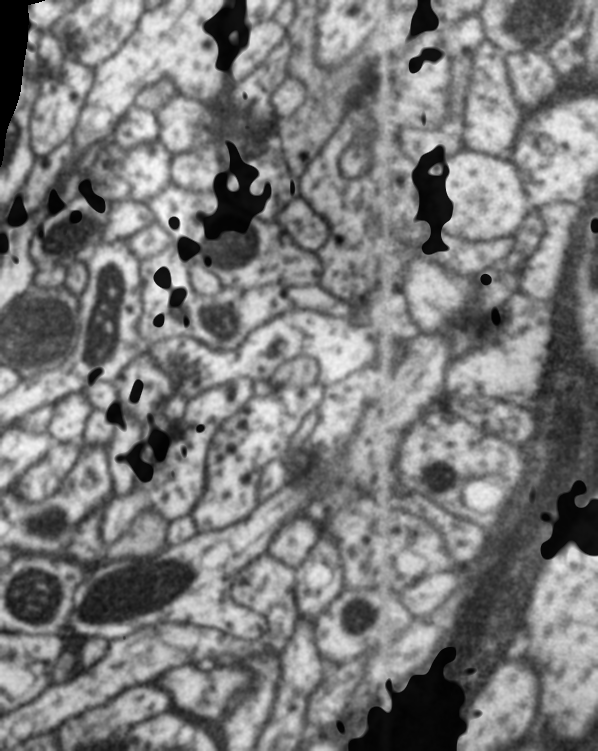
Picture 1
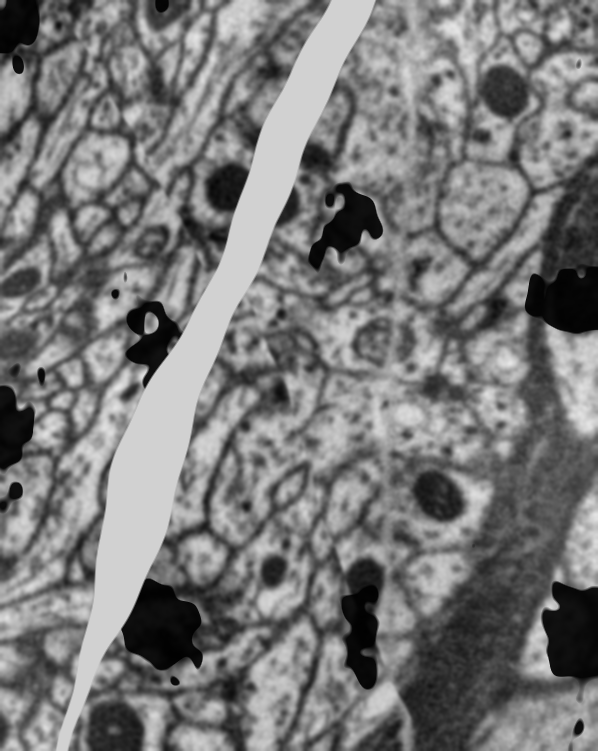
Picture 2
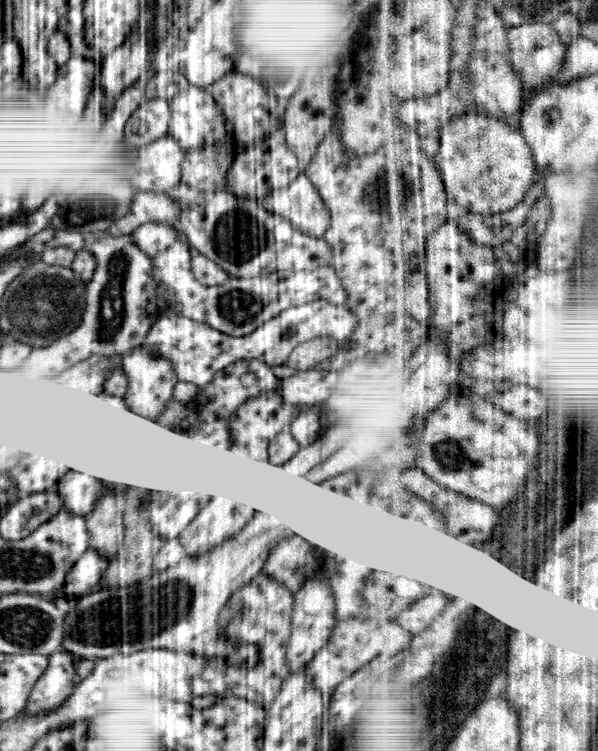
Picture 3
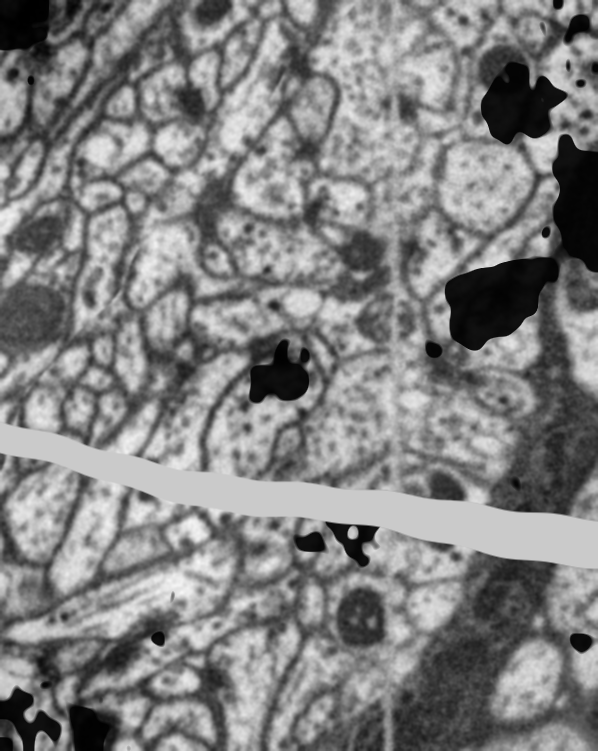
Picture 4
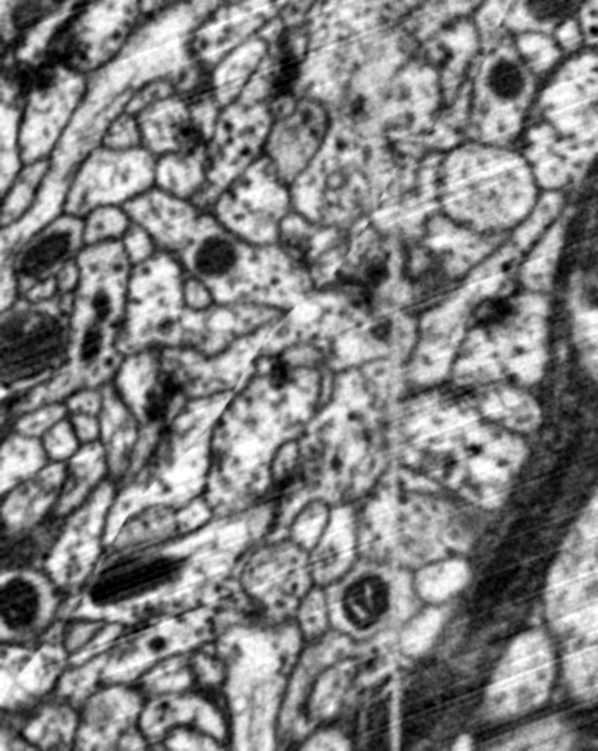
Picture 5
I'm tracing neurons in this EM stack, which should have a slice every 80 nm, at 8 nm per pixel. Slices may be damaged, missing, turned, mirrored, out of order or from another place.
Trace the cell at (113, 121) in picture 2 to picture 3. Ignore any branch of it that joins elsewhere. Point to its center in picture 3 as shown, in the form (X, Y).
(151, 122)

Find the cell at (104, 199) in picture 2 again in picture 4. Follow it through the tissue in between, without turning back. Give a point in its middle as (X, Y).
(150, 176)

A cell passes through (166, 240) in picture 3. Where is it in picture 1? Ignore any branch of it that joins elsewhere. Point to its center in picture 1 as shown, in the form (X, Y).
(147, 244)

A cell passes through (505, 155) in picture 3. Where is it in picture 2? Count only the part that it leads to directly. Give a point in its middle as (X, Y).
(481, 208)

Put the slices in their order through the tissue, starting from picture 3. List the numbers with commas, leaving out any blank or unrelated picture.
3, 1, 5, 4, 2

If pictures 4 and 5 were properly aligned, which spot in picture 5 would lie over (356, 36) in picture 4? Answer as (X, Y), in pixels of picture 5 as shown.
(338, 67)

